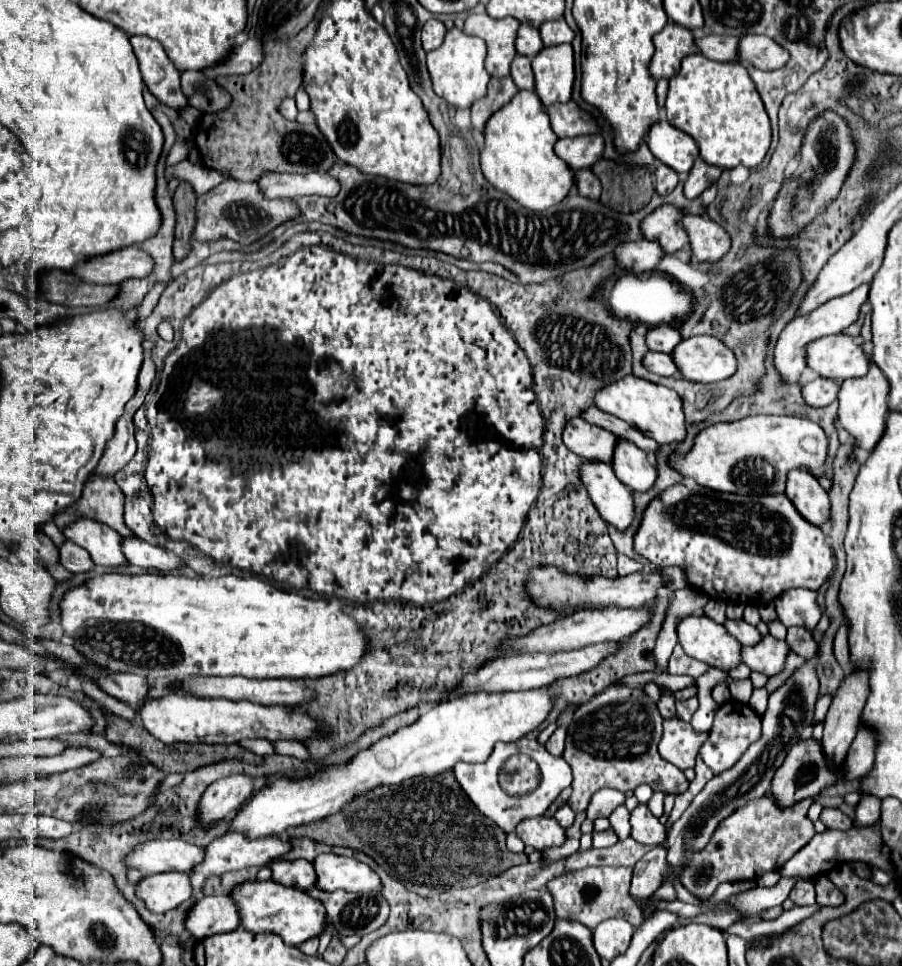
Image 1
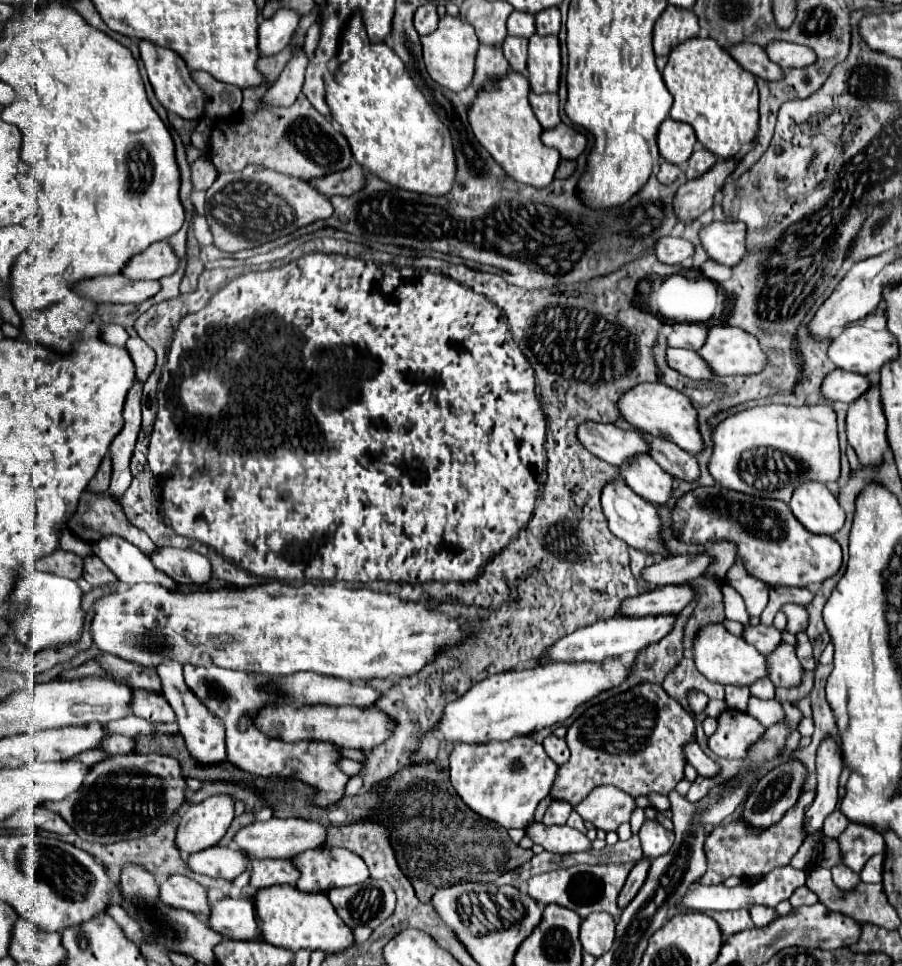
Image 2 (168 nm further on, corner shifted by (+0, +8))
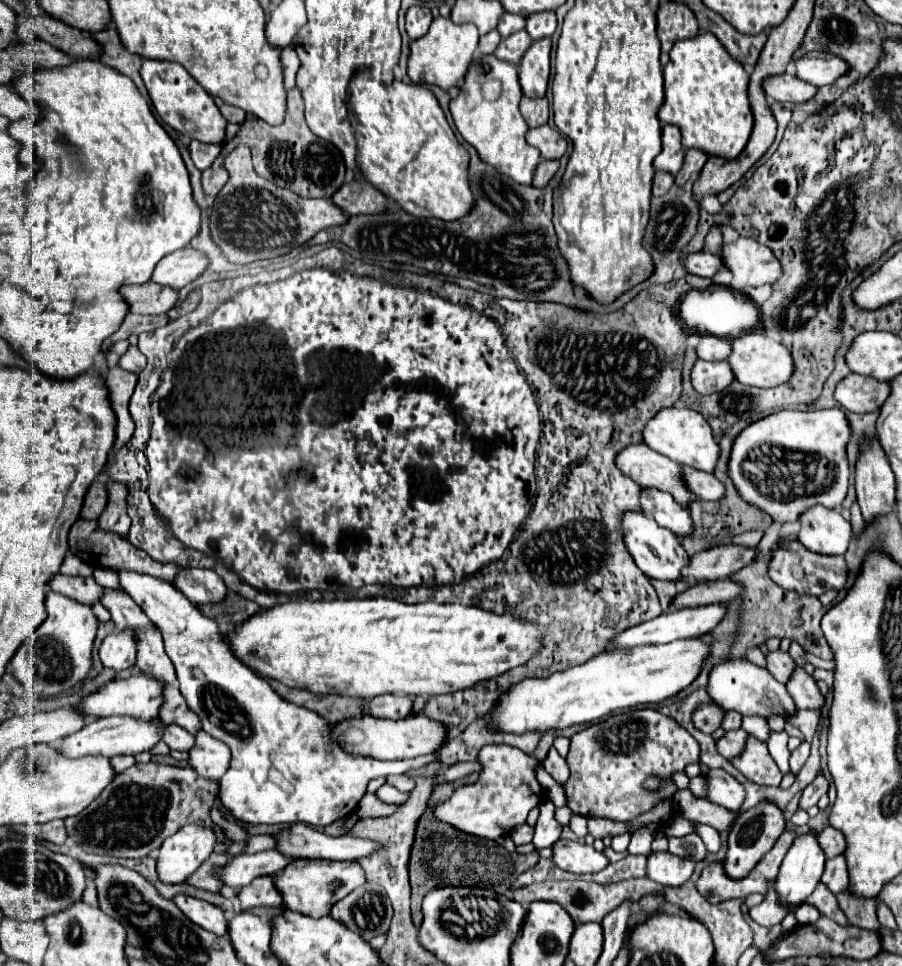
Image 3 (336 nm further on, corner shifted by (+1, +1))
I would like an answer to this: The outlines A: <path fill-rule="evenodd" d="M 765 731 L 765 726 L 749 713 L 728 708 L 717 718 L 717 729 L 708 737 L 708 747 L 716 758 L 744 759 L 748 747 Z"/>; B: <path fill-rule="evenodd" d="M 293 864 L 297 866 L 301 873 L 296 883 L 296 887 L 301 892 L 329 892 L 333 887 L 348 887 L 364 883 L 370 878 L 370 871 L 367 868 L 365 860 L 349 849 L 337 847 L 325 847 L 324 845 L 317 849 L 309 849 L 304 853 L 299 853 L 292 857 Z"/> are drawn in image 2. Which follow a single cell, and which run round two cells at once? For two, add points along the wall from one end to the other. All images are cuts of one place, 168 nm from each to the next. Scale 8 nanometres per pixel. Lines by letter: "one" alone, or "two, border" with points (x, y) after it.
A: one
B: one

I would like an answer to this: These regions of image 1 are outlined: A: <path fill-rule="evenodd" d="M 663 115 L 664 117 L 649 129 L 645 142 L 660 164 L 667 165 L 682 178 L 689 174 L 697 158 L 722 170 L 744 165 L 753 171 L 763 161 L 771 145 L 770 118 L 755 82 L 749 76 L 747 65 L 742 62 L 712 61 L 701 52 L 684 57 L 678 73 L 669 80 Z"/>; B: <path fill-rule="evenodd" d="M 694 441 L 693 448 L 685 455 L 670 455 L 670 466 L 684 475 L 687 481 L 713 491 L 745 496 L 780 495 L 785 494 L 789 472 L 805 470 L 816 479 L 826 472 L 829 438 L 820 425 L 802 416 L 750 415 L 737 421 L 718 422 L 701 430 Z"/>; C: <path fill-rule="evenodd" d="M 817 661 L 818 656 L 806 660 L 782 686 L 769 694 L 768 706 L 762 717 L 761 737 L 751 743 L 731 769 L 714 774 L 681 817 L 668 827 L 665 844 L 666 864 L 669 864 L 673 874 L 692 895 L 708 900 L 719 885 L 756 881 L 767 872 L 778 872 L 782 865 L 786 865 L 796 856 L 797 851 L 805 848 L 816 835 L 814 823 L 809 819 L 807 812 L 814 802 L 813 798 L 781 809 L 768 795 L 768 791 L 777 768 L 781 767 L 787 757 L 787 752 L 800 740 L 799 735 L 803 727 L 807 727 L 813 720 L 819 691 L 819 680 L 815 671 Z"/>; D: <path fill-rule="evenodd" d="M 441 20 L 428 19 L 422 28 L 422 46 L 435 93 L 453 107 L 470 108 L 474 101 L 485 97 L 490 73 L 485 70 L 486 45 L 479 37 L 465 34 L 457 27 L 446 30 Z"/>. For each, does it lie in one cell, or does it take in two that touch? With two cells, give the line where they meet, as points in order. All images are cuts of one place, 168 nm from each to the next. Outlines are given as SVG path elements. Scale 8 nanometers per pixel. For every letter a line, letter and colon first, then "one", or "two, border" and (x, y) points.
A: two, border (665, 116), (671, 124), (686, 132), (694, 140), (700, 157)
B: one
C: two, border (767, 794), (750, 800), (727, 816), (716, 827), (704, 847), (691, 856), (679, 879)
D: two, border (446, 30), (440, 44), (426, 52)

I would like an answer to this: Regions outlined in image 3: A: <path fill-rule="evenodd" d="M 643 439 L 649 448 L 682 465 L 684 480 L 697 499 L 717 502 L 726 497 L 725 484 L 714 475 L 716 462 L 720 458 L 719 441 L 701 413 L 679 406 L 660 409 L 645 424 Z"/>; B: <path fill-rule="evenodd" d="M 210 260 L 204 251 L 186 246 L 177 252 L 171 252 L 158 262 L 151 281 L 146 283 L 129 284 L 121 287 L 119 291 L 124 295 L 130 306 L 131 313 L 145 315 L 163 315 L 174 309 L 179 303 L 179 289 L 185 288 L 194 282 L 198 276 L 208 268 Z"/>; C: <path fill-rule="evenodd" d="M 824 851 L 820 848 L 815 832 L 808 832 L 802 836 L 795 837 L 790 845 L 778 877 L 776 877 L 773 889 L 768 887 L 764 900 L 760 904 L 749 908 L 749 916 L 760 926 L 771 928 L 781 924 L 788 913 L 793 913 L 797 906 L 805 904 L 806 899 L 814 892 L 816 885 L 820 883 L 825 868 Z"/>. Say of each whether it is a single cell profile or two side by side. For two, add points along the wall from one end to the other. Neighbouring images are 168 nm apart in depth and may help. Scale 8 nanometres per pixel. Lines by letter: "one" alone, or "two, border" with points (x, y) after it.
A: two, border (683, 467), (688, 465), (713, 473)
B: two, border (151, 281), (169, 284), (178, 289)
C: two, border (773, 888), (778, 902), (789, 912)

